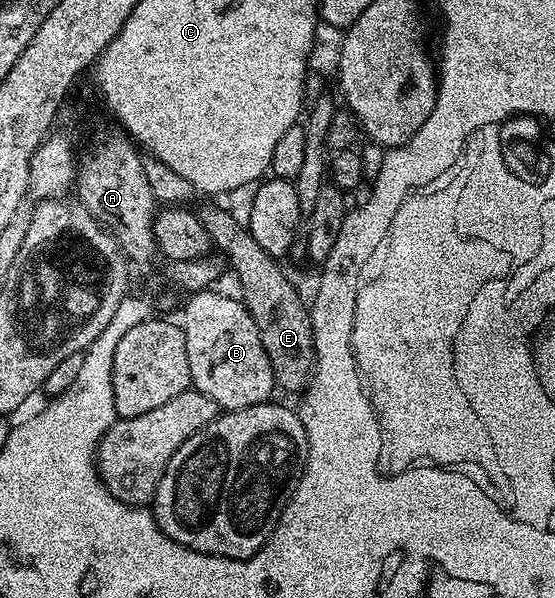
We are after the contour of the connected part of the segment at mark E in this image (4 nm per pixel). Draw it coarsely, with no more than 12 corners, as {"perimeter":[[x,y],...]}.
{"perimeter":[[224,207],[197,215],[242,289],[275,387],[314,373],[297,288]]}

